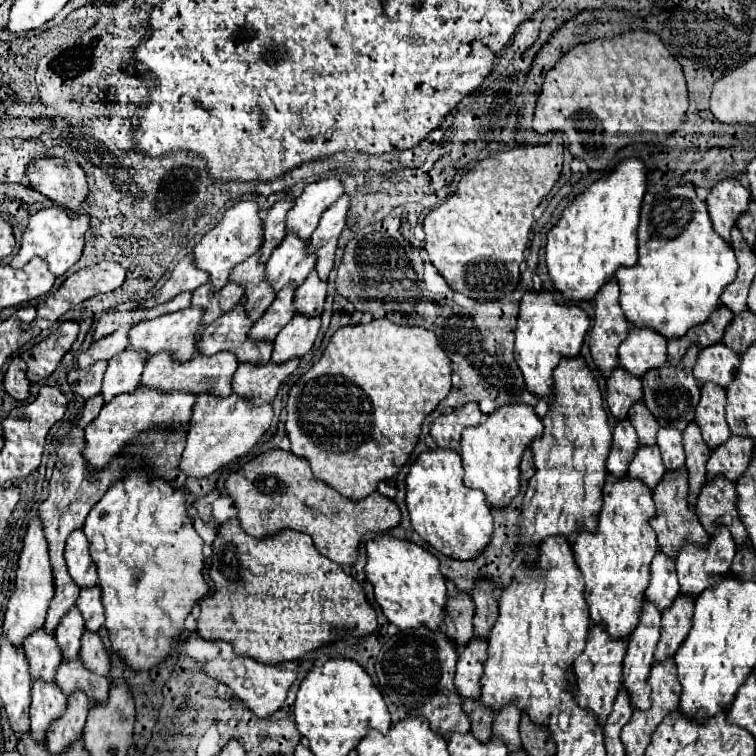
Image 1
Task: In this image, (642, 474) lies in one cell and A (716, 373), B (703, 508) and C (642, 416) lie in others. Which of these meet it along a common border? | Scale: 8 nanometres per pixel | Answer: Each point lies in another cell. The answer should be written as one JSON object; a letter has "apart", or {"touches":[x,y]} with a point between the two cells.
{"A":"apart","B":"apart","C":{"touches":[647,445]}}

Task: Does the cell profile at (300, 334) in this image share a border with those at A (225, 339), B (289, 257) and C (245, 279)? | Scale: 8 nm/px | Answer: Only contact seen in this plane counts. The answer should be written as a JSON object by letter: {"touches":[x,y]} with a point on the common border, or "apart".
{"A":{"touches":[271,349]},"B":"apart","C":"apart"}

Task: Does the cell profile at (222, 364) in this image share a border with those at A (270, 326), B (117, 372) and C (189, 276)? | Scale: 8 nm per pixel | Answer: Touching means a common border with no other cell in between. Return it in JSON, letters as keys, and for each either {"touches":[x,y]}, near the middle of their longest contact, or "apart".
{"A":"apart","B":{"touches":[142,371]},"C":"apart"}

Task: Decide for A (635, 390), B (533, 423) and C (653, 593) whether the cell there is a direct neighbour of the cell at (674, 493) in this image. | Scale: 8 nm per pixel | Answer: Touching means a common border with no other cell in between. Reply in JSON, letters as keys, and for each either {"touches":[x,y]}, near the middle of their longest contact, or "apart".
{"A":"apart","B":"apart","C":{"touches":[666,555]}}

